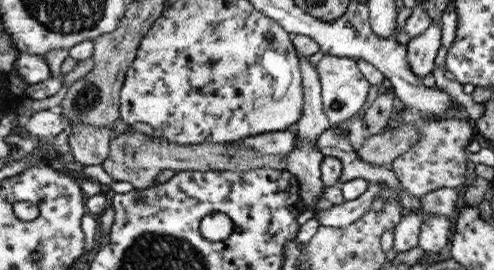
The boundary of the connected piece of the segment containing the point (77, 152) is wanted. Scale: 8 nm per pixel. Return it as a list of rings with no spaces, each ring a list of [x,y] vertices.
[[[72,123],[70,147],[77,162],[85,166],[100,165],[110,158],[110,143],[114,139],[114,129],[94,127],[90,123]]]

